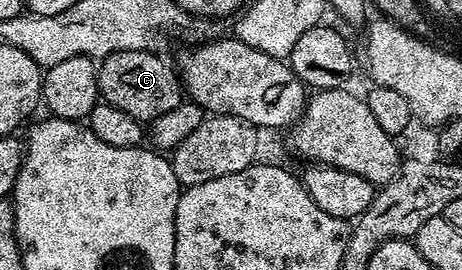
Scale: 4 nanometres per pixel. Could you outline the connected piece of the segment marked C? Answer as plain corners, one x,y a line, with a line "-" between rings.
136,49
135,51
115,51
111,55
100,58
97,66
97,91
100,100
111,107
119,107
119,111
127,111
137,121
152,123
157,117
172,111
183,102
183,86
178,70
172,69
167,62
161,58
162,54
147,49

